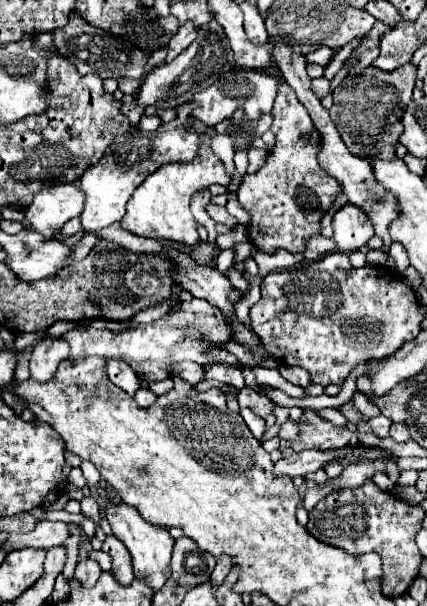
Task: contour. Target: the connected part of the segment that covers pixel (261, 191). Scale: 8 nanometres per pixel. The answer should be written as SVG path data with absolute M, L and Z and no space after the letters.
M278 77L278 95L272 115L274 123L270 131L276 135L276 149L268 155L260 171L244 177L236 195L240 205L250 213L248 237L256 249L264 253L276 253L278 249L300 253L306 241L320 233L320 219L332 207L340 185L320 169L316 161L320 147L318 131L284 77Z

